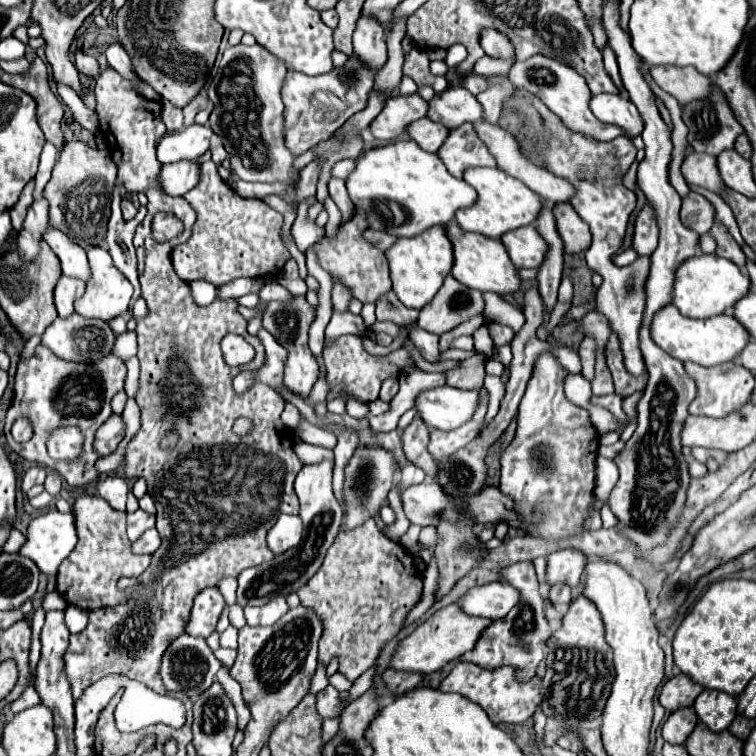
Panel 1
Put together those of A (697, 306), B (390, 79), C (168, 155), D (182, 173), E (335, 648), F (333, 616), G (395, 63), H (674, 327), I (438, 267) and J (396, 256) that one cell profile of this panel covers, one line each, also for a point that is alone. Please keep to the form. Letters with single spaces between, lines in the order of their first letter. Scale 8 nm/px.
A
B G
C
D
E F
H
I J

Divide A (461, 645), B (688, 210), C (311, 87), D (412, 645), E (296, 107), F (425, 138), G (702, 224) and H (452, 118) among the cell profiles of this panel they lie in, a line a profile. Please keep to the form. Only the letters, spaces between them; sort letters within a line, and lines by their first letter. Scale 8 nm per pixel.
A D
B G
C E
F
H

